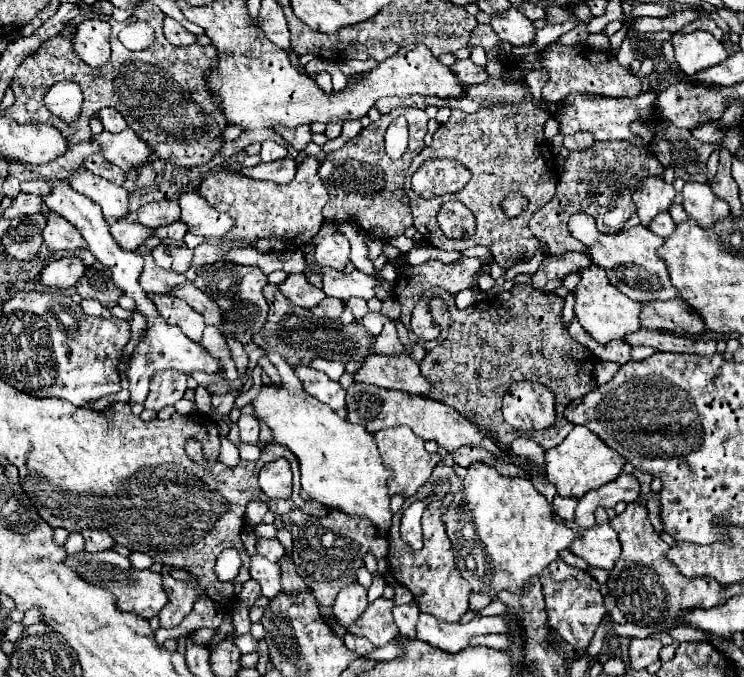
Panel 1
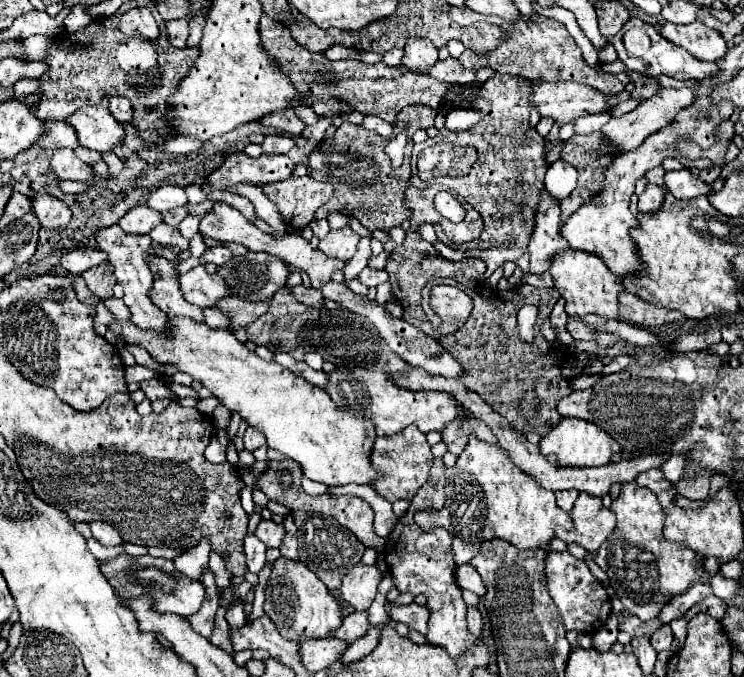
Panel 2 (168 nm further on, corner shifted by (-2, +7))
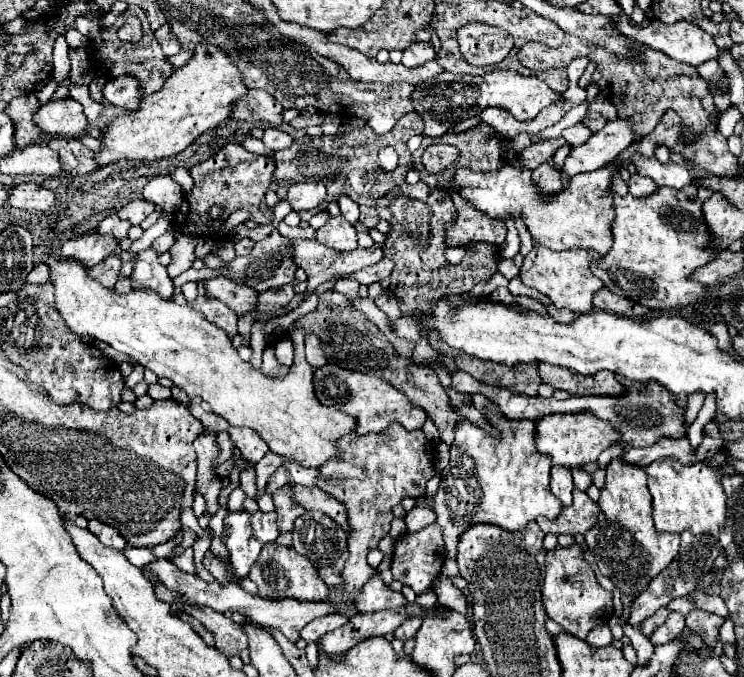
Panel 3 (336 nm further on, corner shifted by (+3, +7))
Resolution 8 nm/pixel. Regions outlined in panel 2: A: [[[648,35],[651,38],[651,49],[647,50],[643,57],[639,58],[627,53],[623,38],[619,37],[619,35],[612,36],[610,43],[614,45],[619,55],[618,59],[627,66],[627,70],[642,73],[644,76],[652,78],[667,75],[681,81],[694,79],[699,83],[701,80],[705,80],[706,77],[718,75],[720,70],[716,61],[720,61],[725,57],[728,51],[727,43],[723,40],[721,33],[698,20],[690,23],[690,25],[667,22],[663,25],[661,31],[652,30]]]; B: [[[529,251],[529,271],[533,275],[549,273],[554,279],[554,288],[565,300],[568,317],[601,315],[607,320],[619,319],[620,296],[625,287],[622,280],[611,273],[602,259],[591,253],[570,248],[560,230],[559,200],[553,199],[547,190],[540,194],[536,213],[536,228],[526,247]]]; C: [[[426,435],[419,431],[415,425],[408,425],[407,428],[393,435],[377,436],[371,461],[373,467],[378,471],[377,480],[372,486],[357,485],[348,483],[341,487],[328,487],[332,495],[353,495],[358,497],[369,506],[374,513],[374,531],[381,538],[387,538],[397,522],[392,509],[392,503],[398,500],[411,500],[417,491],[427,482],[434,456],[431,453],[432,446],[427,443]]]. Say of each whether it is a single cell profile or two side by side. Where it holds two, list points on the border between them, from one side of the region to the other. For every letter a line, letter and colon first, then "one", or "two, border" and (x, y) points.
A: two, border (657, 32), (684, 48), (696, 59), (715, 62)
B: two, border (569, 248), (562, 250), (552, 260), (548, 272)
C: two, border (372, 486), (381, 494), (391, 503)

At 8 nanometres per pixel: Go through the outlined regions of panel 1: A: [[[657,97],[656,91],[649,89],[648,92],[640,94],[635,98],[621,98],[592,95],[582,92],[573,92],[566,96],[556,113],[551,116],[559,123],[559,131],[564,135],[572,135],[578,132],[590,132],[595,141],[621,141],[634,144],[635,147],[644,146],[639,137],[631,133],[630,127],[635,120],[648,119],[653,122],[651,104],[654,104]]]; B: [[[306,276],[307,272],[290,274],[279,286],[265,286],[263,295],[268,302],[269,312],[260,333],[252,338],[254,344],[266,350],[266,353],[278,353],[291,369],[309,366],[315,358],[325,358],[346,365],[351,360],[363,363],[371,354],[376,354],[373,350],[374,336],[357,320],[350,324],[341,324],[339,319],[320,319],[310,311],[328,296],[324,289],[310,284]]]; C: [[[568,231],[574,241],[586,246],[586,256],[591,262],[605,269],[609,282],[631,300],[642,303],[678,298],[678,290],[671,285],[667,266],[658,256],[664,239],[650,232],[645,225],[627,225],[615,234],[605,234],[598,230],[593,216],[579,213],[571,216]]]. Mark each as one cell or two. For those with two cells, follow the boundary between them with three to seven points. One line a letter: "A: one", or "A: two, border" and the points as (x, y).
A: one
B: two, border (278, 286), (279, 290), (293, 303), (309, 309)
C: one

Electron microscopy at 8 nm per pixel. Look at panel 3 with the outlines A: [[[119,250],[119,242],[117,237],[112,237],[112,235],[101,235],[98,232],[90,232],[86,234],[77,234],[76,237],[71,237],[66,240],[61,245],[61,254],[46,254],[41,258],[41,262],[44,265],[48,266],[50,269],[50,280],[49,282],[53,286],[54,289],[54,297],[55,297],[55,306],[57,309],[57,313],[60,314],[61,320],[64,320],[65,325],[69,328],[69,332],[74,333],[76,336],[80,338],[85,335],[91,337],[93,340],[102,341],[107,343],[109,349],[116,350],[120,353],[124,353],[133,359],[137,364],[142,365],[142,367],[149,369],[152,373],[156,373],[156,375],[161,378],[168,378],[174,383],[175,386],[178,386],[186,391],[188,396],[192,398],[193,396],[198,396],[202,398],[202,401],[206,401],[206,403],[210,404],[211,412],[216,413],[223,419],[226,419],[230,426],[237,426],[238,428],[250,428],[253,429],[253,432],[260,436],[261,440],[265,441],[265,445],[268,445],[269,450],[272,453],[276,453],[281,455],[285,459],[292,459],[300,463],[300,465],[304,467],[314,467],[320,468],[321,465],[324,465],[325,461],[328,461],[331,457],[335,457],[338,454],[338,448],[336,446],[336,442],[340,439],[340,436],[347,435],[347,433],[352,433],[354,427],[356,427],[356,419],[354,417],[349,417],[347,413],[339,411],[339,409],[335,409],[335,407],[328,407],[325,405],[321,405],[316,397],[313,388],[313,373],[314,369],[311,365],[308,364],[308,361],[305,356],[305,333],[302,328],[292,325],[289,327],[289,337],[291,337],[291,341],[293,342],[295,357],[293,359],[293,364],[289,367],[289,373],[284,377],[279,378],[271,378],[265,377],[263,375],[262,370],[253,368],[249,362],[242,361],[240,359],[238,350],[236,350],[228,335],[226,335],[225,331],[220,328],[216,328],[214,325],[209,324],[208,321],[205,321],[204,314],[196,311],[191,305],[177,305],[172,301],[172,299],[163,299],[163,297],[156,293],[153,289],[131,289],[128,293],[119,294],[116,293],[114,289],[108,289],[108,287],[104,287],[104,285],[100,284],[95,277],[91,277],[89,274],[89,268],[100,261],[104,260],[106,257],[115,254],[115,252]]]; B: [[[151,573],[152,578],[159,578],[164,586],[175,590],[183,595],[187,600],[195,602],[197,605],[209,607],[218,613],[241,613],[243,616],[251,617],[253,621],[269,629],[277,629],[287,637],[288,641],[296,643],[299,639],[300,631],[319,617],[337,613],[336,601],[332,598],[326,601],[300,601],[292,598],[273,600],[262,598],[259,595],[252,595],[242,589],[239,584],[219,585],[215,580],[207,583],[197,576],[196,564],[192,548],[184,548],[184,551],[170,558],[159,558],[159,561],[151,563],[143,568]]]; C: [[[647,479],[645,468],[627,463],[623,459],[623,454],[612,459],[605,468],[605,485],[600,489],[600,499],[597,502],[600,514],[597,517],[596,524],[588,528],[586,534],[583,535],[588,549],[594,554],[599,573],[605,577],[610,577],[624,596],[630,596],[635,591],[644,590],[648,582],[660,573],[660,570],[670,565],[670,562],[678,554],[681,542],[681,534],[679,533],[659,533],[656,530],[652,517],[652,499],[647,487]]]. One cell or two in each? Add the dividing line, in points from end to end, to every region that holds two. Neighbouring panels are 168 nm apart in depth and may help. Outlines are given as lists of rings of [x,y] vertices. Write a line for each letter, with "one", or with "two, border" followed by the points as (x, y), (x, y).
A: two, border (60, 255), (75, 257), (88, 268)
B: two, border (168, 558), (181, 569), (196, 575)
C: one

